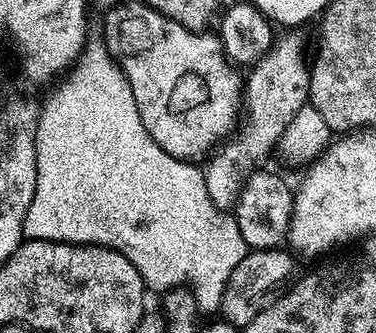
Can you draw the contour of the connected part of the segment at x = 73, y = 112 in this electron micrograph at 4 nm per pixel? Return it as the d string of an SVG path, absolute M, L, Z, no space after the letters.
M89 37L83 53L67 78L68 80L53 94L52 99L42 106L36 120L36 187L34 200L30 200L30 208L26 212L24 221L25 239L71 242L78 246L107 246L108 249L117 250L122 256L126 256L126 260L130 260L130 264L138 268L149 291L167 292L173 286L187 284L196 297L197 311L201 315L212 313L215 315L222 304L222 292L226 292L226 280L230 280L230 272L234 272L234 268L238 268L238 264L242 264L242 260L250 253L246 240L242 240L242 232L238 228L235 217L231 213L219 212L216 209L210 200L210 192L206 192L204 171L199 165L183 158L170 156L170 152L154 144L150 132L146 132L142 124L142 116L138 116L138 104L134 104L134 92L130 92L130 84L120 70L120 66L113 60L107 46L104 45L103 37Z

